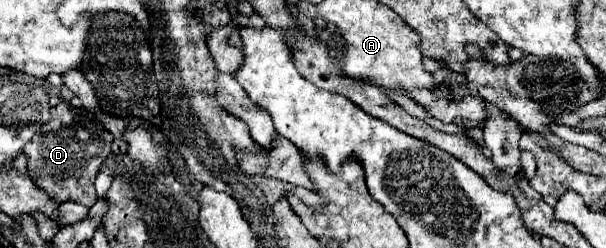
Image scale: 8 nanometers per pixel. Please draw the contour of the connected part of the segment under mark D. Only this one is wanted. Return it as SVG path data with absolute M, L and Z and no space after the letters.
M60 103L52 109L50 121L44 123L40 133L36 133L28 147L24 147L24 155L28 159L28 171L38 187L52 191L60 201L76 201L92 207L96 201L94 177L102 161L112 153L110 145L112 135L100 121L78 117L68 103Z

